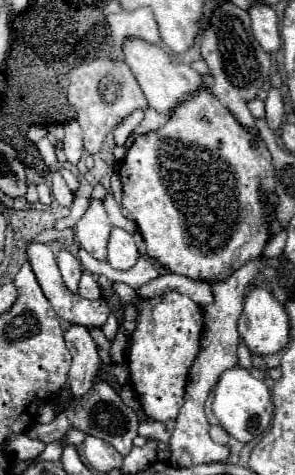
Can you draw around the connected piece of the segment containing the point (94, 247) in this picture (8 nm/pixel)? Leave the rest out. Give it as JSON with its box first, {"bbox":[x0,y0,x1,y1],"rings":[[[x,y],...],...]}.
{"bbox":[75,200,111,258],"rings":[[[91,200],[83,218],[75,224],[75,238],[81,248],[85,248],[93,258],[107,258],[107,240],[111,232],[109,216],[99,200]]]}

